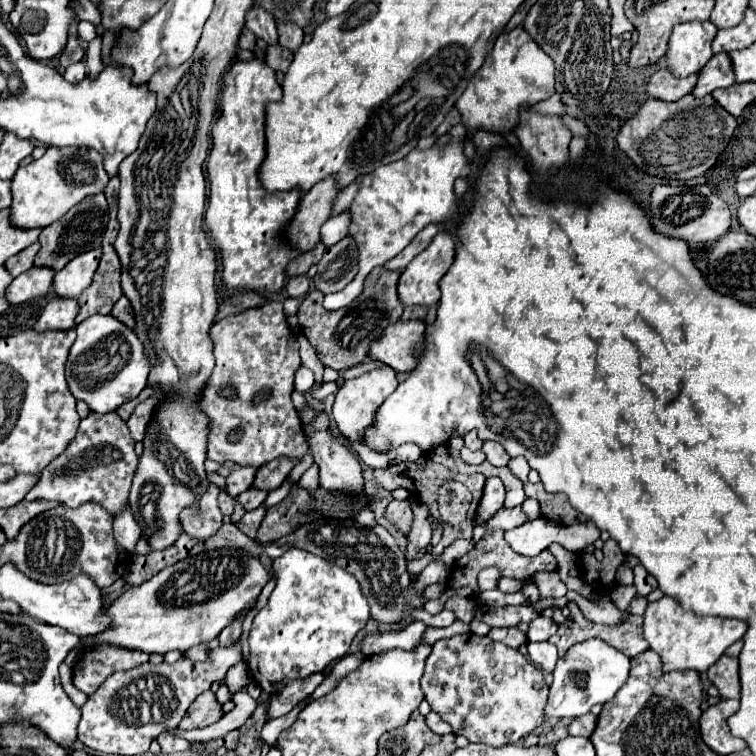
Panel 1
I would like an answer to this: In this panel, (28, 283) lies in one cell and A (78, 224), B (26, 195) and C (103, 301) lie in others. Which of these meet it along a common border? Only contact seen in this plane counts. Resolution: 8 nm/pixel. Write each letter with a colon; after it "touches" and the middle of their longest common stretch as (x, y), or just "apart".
A: touches (46, 266)
B: apart
C: apart

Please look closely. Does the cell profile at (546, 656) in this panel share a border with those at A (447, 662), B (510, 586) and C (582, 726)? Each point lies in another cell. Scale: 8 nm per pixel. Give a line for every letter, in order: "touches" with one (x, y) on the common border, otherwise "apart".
A: touches (535, 665)
B: apart
C: apart

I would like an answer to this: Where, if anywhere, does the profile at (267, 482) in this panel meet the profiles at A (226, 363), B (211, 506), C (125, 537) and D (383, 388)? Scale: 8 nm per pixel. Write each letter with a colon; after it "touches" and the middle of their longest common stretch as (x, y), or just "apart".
A: touches (276, 458)
B: apart
C: apart
D: apart

